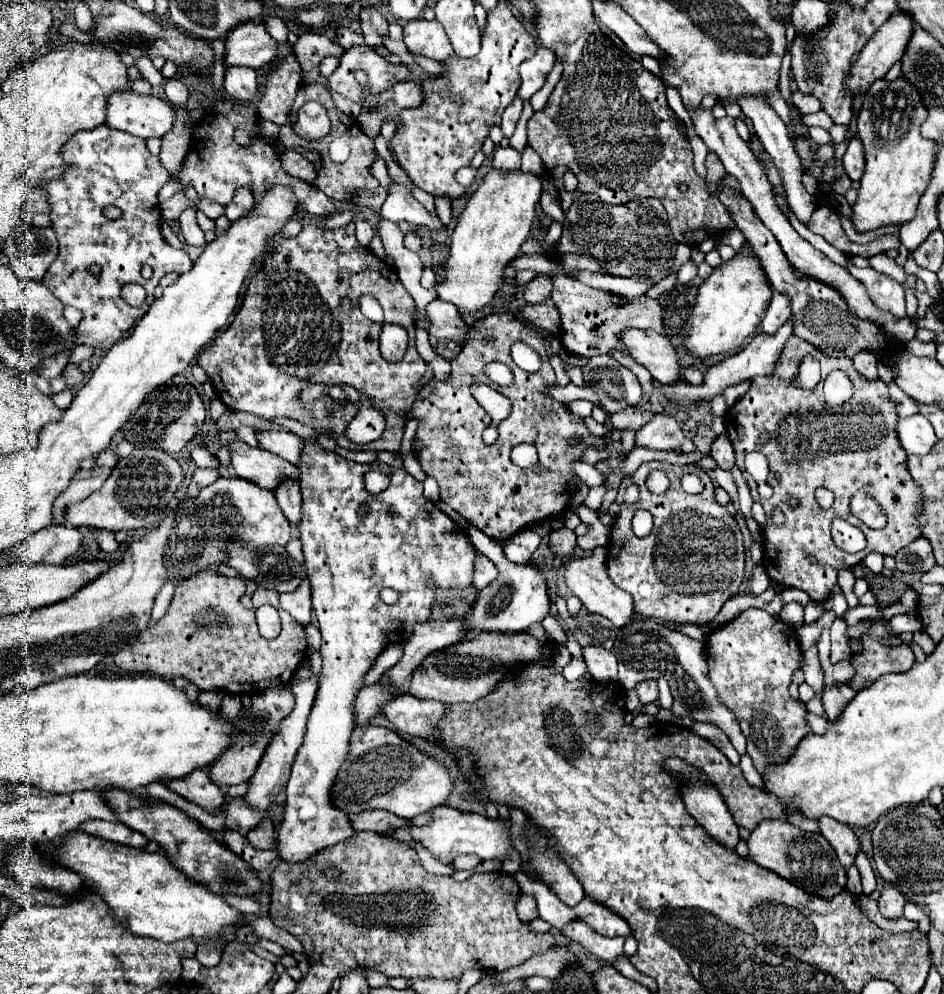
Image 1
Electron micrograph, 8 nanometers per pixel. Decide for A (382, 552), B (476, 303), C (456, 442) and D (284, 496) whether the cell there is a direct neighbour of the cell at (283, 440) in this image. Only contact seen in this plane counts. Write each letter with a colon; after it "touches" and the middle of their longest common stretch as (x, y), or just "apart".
A: touches (301, 451)
B: apart
C: apart
D: apart

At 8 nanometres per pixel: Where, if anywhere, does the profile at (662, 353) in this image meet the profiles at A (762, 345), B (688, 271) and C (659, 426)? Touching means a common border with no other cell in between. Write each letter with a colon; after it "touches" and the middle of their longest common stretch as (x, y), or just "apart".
A: touches (664, 383)
B: apart
C: apart

